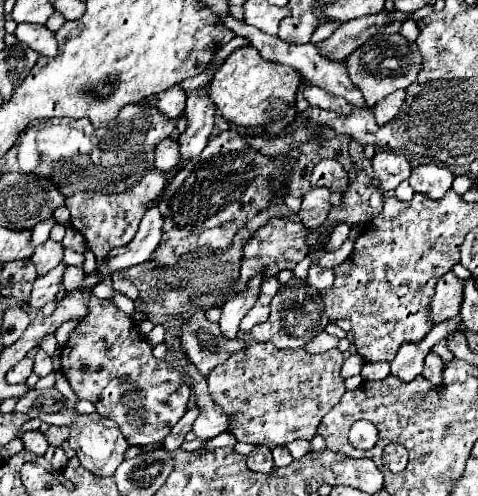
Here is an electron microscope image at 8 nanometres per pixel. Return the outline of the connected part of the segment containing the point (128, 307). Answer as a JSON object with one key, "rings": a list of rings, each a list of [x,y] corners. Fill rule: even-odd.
{"rings":[[[115,292],[115,296],[113,296],[113,304],[117,304],[117,308],[119,308],[121,312],[125,312],[129,318],[133,318],[133,316],[135,316],[135,302],[133,302],[133,300],[129,300],[127,296],[123,296],[123,294]]]}

